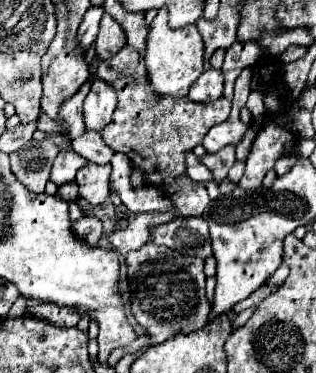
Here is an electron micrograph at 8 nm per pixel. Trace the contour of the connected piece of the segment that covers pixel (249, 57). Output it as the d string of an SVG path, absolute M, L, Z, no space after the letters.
M236 40L232 48L226 50L226 58L222 64L222 72L226 76L224 82L224 98L232 98L232 88L234 88L234 80L240 76L240 72L248 66L252 66L258 56L260 56L260 48L254 42L240 42Z

